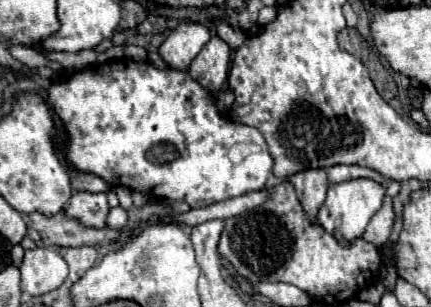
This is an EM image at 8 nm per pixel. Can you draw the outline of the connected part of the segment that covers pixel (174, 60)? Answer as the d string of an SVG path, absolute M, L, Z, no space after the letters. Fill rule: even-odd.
M183 22L169 32L167 40L159 46L159 54L171 68L187 70L209 38L211 34L207 26L199 22Z

